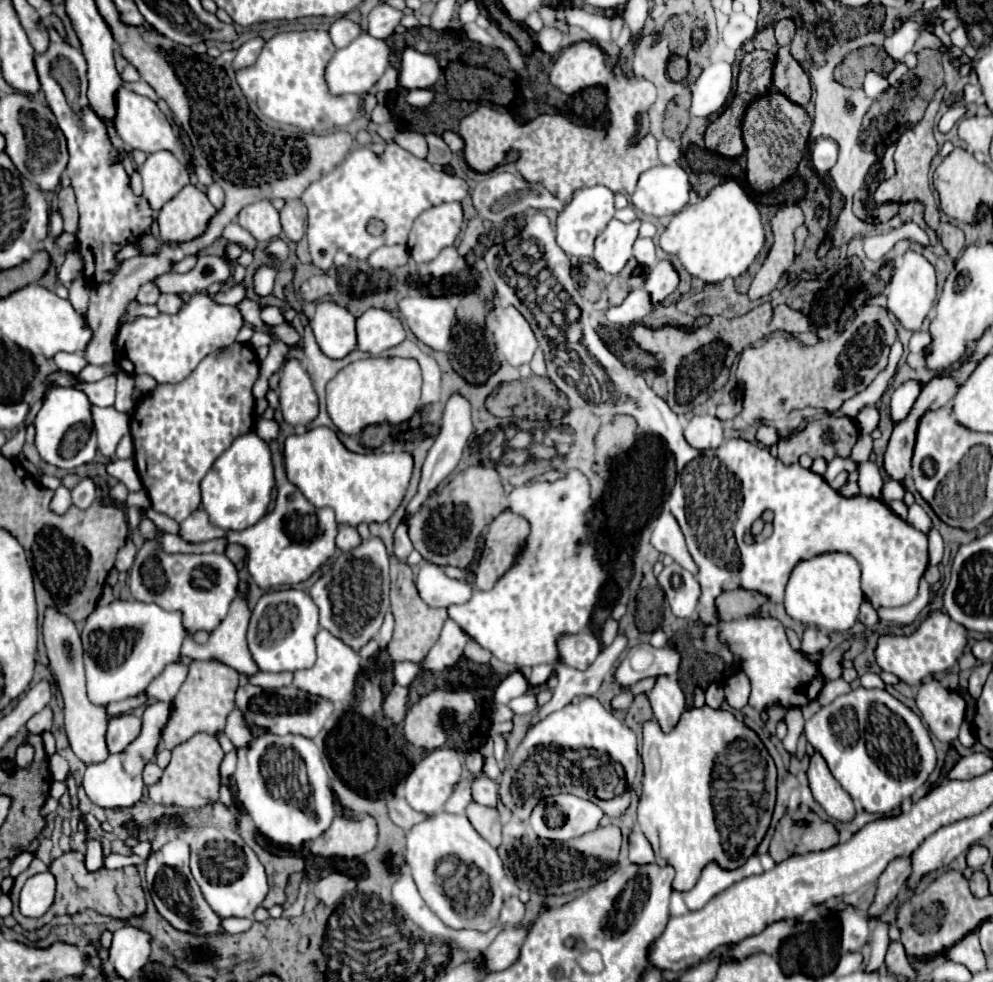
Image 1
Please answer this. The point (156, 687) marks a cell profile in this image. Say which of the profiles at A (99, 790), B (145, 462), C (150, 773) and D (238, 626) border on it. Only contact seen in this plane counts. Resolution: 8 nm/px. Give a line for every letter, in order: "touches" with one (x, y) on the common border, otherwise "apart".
A: touches (161, 701)
B: apart
C: apart
D: touches (188, 656)

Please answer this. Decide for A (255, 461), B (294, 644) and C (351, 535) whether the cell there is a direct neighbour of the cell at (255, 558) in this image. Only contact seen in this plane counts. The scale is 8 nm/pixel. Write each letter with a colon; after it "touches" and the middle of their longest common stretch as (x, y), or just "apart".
A: touches (272, 463)
B: touches (283, 587)
C: touches (335, 538)

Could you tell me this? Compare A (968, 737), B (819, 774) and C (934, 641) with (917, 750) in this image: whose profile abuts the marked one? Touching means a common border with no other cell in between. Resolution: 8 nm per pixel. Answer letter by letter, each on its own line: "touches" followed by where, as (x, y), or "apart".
A: apart
B: touches (833, 776)
C: apart

